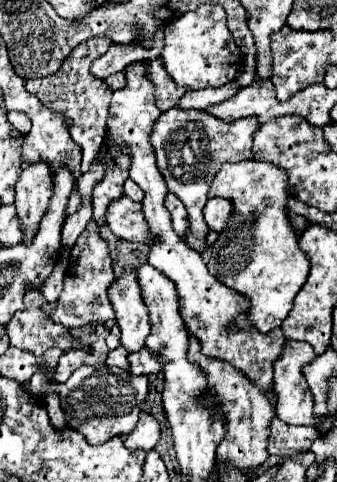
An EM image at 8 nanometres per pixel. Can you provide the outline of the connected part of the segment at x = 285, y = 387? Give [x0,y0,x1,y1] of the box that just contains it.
[274,341,320,427]

